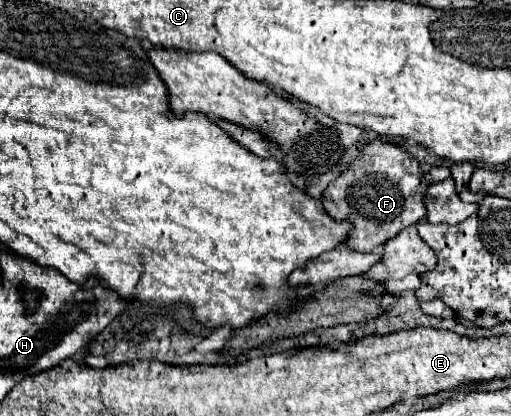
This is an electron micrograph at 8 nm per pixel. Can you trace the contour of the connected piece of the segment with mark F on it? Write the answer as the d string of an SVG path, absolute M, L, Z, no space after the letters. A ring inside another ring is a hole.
M373 141L351 163L349 171L341 173L323 191L325 211L337 221L343 221L347 217L353 223L347 239L347 245L351 249L363 253L377 251L377 247L383 247L401 229L415 225L417 221L427 217L423 197L429 183L425 181L419 165L415 165L413 159L415 157L411 157L397 145Z

